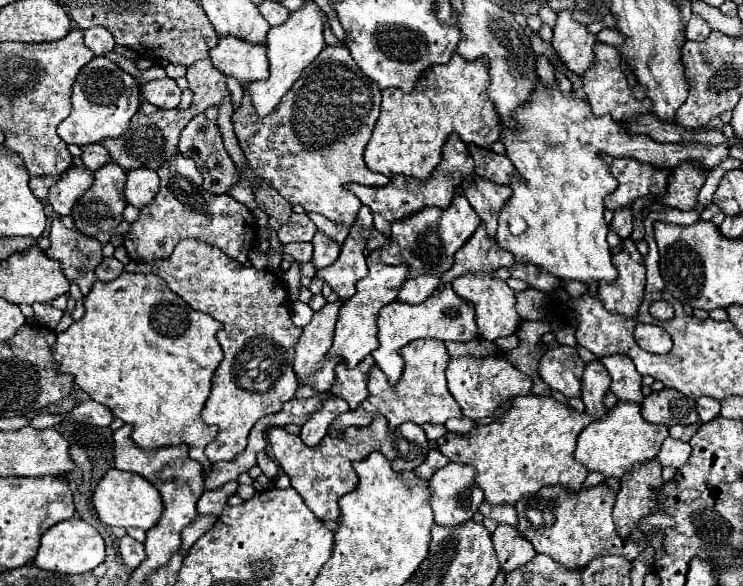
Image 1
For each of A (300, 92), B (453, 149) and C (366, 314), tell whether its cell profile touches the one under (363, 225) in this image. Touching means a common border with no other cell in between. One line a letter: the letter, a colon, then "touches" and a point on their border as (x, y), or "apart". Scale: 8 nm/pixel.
A: touches (356, 215)
B: touches (371, 213)
C: touches (359, 280)

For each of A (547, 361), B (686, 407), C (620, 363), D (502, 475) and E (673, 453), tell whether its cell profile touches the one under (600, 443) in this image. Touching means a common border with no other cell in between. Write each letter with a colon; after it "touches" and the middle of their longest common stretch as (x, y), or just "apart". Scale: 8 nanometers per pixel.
A: apart
B: touches (650, 421)
C: touches (629, 401)
D: touches (576, 445)
E: touches (661, 446)

